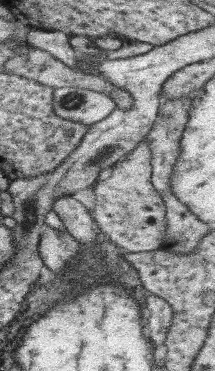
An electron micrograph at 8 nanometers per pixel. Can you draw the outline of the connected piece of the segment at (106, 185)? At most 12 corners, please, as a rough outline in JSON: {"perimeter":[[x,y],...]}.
{"perimeter":[[148,140],[94,185],[89,215],[127,253],[161,248]]}

